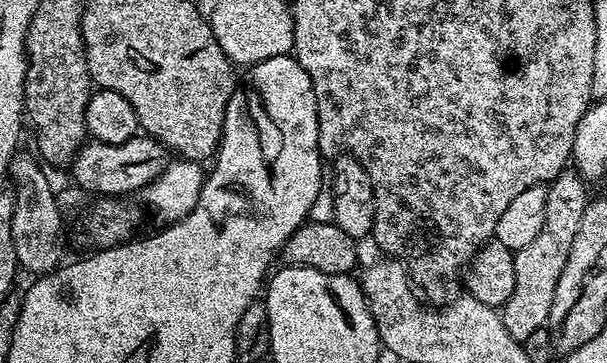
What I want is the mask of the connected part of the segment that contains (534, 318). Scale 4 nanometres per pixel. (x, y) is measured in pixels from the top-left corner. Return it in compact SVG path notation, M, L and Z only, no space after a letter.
M566 168L559 177L547 186L547 216L543 220L543 228L539 236L527 244L527 248L516 251L515 260L515 292L507 304L500 307L499 313L503 320L503 328L511 332L511 336L524 344L529 340L531 332L542 329L547 323L551 300L554 299L555 284L562 275L563 264L570 255L571 244L579 230L580 221L585 211L587 195L585 195L586 179L576 169Z

